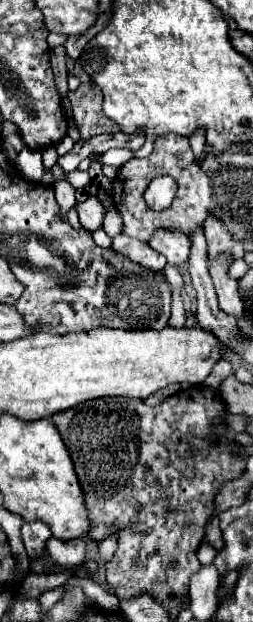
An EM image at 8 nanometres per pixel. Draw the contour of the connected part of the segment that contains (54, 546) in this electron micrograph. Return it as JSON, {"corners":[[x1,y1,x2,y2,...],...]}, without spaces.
{"corners":[[49,538,45,544,45,550,49,558,61,568,75,568,85,560,85,542,79,538,75,540]]}

